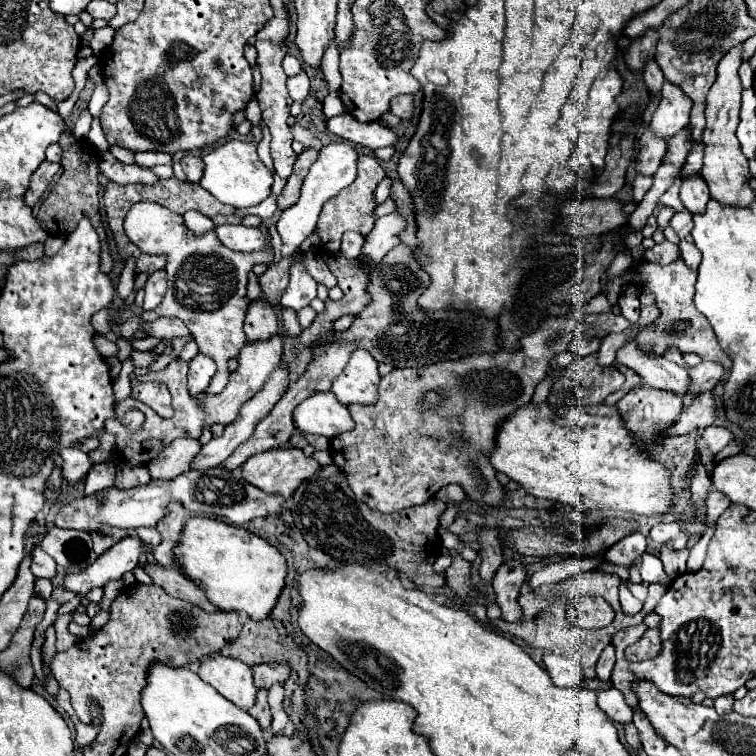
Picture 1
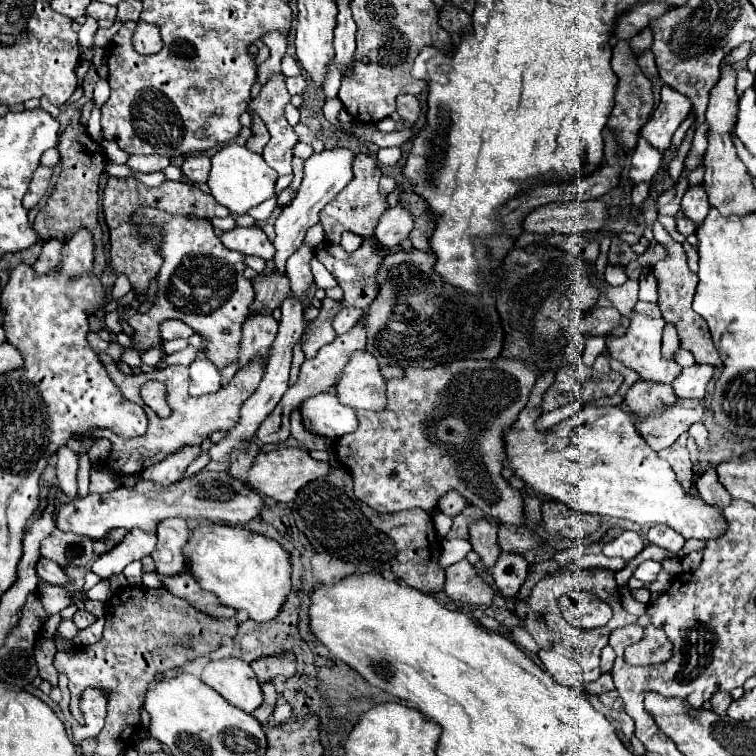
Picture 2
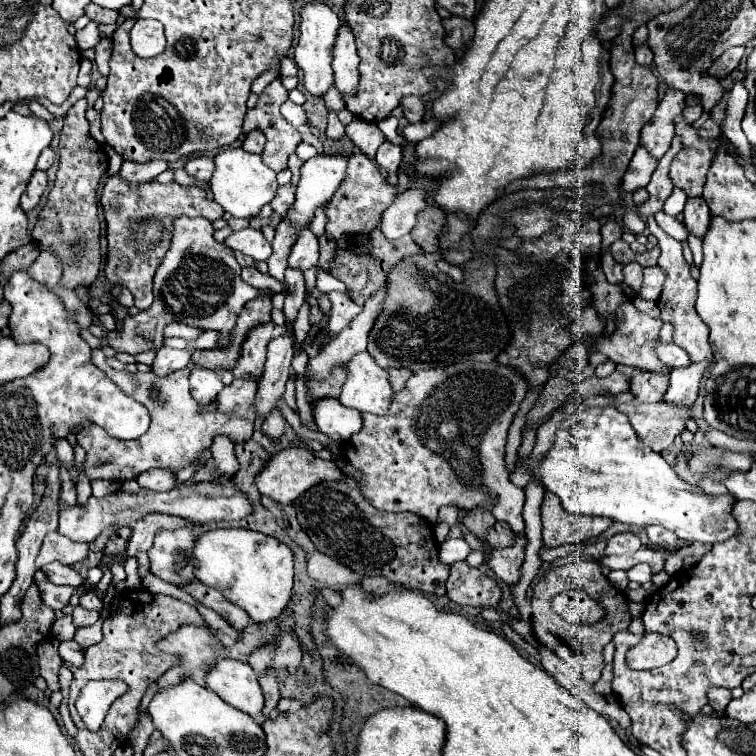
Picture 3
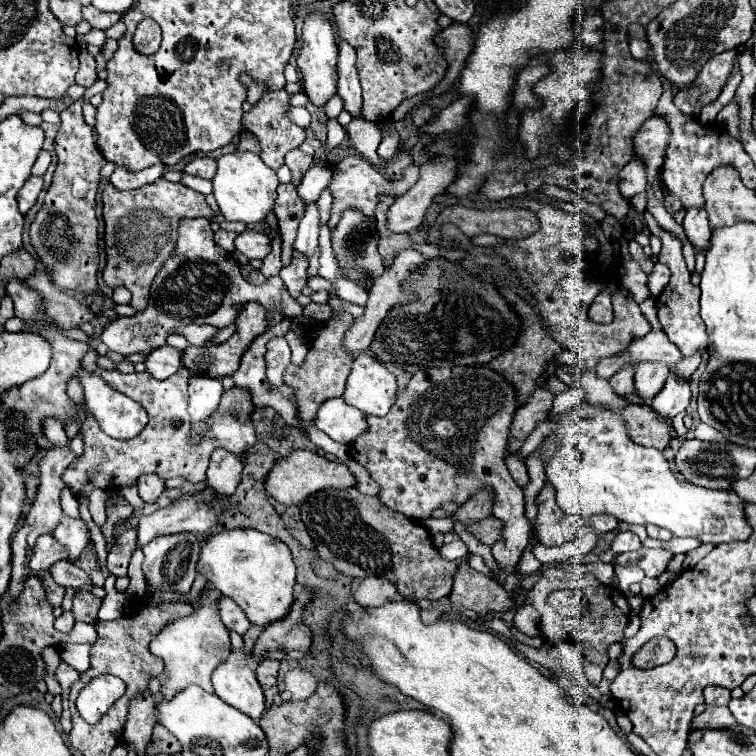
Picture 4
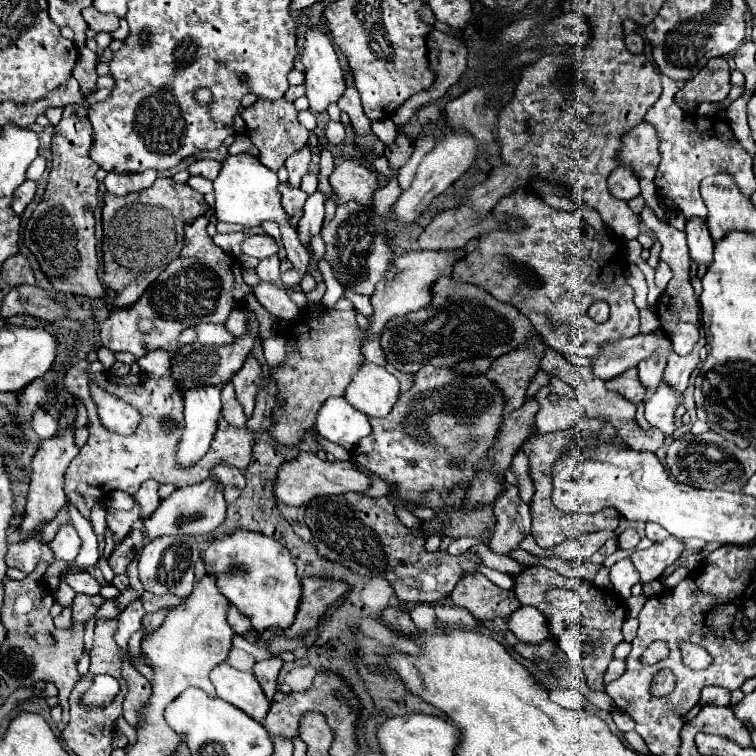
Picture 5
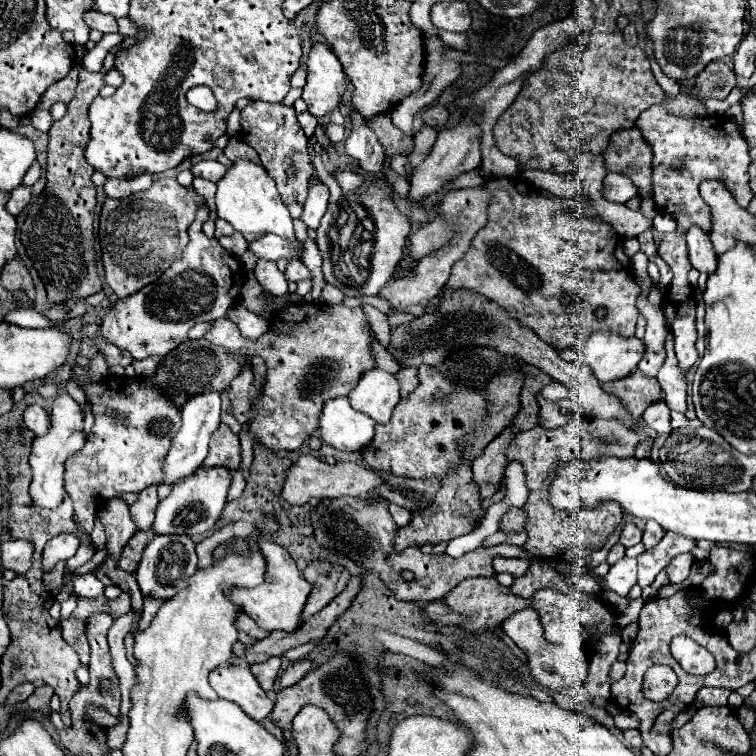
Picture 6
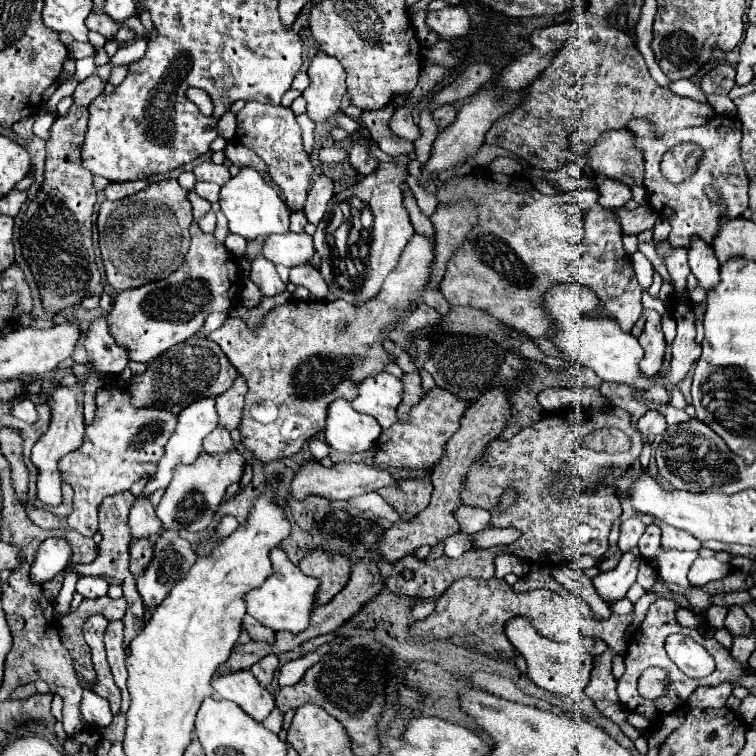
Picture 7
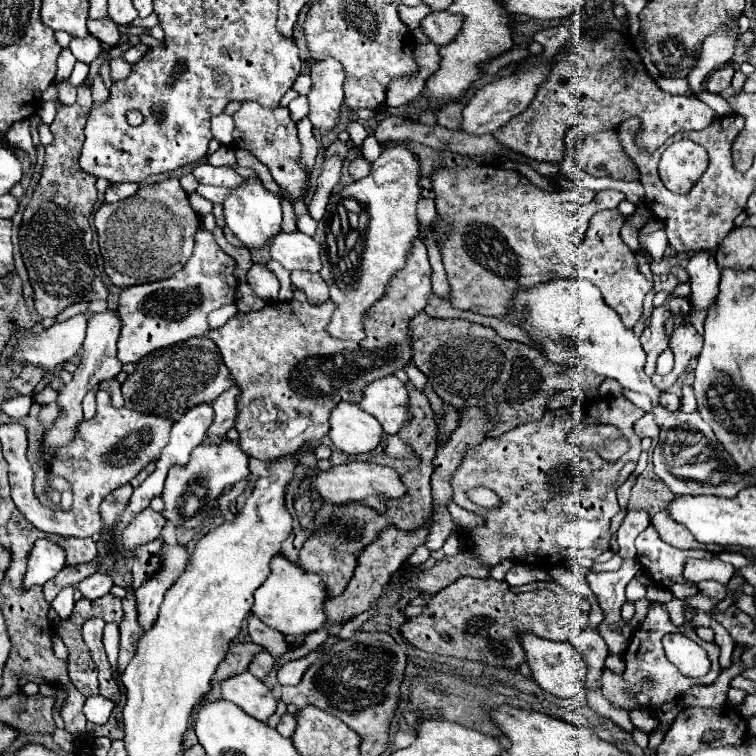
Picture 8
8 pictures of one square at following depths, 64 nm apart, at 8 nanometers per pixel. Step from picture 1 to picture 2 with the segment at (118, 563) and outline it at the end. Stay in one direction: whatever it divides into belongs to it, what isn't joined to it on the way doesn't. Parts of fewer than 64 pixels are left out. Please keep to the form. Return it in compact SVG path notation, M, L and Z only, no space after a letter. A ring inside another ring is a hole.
M130 530L126 534L126 538L116 544L110 552L102 554L96 558L96 562L92 564L92 572L100 578L106 580L110 576L122 574L124 568L134 562L134 560L142 560L144 556L148 556L156 546L156 534L154 532L144 532L144 530Z

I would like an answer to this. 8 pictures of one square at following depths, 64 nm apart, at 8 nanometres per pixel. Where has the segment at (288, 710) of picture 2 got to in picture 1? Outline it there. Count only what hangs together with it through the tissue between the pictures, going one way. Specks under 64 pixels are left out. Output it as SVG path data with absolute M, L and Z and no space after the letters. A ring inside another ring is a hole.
M282 708L276 714L273 715L272 724L271 724L272 734L276 735L282 733L286 728L287 721L289 721L289 716Z

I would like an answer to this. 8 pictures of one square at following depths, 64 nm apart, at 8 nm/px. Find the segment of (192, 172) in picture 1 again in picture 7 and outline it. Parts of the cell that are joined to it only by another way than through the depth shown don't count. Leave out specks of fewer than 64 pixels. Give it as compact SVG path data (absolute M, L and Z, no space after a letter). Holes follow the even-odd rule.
M202 162L194 168L194 176L196 180L204 180L204 182L214 182L218 186L222 186L224 182L230 180L230 172L226 164L214 164L214 162Z

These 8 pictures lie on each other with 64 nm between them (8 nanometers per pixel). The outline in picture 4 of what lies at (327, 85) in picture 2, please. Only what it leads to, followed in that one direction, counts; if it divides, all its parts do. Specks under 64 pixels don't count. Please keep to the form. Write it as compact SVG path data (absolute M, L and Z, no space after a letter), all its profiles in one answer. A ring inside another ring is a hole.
M334 94L334 98L330 98L326 104L324 104L324 110L326 110L326 114L330 116L330 118L336 118L340 112L342 112L342 98L338 96L338 94Z

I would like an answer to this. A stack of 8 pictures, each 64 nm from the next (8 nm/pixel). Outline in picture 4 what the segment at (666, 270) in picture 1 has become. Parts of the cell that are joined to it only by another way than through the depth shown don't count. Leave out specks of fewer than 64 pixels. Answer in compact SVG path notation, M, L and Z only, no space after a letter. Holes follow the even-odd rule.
M648 210L644 212L644 222L646 222L650 234L658 236L658 238L662 240L662 250L660 250L658 260L660 260L662 264L666 264L666 266L670 268L670 272L672 272L670 282L668 282L668 286L664 288L662 296L656 298L656 302L658 302L658 304L656 304L656 308L658 308L658 320L660 320L664 332L672 334L672 342L674 342L686 356L704 354L704 352L708 350L708 338L706 338L706 326L702 324L702 318L700 318L700 314L698 314L698 310L700 310L700 306L698 306L700 288L696 288L696 286L690 282L690 272L688 272L686 262L684 262L684 258L682 258L682 242L680 242L676 236L664 232Z

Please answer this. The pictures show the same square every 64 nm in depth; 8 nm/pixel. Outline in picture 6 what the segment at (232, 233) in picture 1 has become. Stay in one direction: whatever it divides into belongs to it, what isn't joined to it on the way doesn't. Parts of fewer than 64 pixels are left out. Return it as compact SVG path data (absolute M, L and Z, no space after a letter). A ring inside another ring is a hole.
M276 234L260 236L258 240L250 242L248 250L262 260L278 260L278 258L290 258L292 256L292 246Z

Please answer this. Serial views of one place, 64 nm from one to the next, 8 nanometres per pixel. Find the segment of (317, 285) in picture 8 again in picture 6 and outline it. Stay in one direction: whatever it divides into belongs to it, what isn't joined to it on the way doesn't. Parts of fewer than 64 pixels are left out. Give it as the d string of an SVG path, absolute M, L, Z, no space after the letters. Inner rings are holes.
M297 260L289 261L284 276L286 276L286 279L290 282L298 282L298 280L306 279L311 280L312 278L310 272L308 272Z

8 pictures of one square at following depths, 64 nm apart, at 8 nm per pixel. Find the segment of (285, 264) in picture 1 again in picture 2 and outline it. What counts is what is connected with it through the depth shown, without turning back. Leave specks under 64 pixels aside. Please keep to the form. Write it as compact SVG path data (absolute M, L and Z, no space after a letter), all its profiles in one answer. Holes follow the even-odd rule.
M272 270L266 276L258 274L256 278L252 278L252 286L254 286L254 292L256 292L256 300L250 308L260 310L260 312L268 312L268 314L274 308L280 308L282 300L290 292L288 276L284 272L276 272L276 270Z

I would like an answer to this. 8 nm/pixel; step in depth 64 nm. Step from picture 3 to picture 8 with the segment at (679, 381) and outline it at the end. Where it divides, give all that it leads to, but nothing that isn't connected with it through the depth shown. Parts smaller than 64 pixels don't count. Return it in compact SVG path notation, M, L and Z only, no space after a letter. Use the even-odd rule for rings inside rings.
M644 414L636 424L634 424L634 430L640 438L658 438L660 434L660 426L654 424L654 416L652 414Z

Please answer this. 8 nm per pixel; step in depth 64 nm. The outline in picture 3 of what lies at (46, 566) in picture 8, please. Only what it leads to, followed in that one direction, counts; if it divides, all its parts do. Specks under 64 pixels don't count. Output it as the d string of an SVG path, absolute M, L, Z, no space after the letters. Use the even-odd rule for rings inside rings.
M210 478L206 482L196 484L180 484L168 492L146 492L146 488L140 488L136 494L128 492L114 492L104 498L88 498L88 504L74 504L74 506L62 506L60 520L58 520L58 532L62 536L68 536L70 540L96 540L106 528L112 526L134 526L138 520L144 520L148 514L170 514L170 516L182 516L190 522L214 522L214 520L244 520L248 514L252 514L252 504L246 492L238 492L236 484L228 478Z

